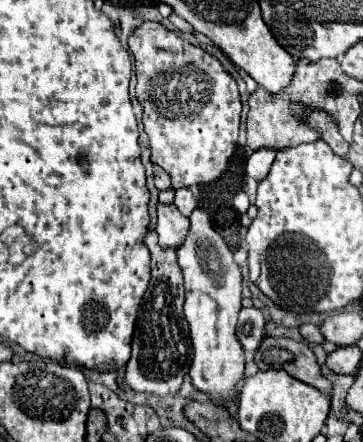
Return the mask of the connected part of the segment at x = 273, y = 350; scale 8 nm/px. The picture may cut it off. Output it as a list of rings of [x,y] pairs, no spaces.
[[[266,336],[256,350],[254,362],[260,370],[282,368],[292,378],[306,382],[324,394],[330,394],[332,384],[320,374],[320,366],[314,358],[314,352],[304,342]]]

